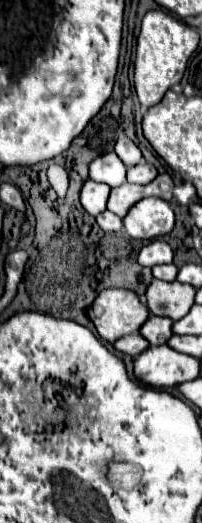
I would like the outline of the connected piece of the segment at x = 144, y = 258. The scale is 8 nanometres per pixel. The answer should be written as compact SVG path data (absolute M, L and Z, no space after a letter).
M153 240L147 246L143 246L139 252L139 264L141 266L153 268L157 264L169 264L169 262L173 262L173 250L163 240Z

